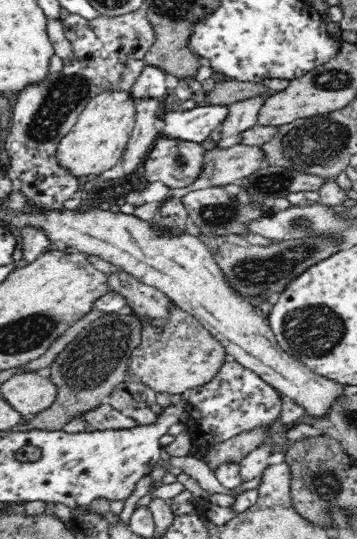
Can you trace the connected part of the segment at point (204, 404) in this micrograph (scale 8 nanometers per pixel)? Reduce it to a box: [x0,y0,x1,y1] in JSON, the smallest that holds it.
[186,362,280,461]

